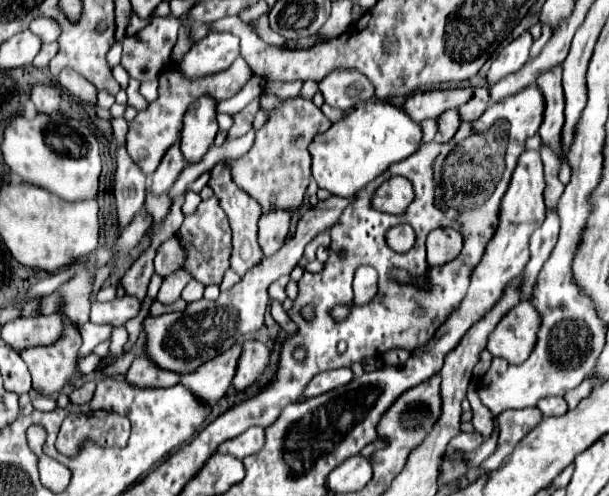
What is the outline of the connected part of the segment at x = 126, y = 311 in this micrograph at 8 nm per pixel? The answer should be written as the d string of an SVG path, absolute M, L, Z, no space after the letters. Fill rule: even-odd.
M125 295L123 299L115 299L115 301L95 301L91 305L91 321L97 325L103 323L111 323L113 327L121 327L125 325L129 319L133 319L135 315L139 315L139 309L143 307L143 301Z

